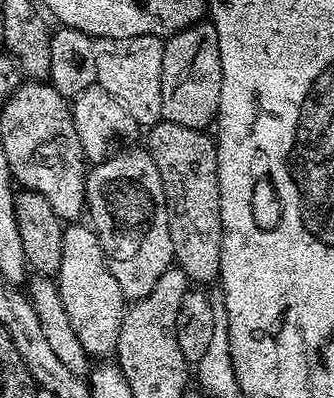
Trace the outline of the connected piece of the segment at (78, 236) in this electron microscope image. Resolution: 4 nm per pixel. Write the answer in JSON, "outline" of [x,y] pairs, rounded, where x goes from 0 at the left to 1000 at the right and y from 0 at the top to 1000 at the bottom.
{"outline":[[[201,563],[186,588],[192,641],[180,646],[168,709],[192,779],[257,889],[281,902],[326,899],[317,894],[353,872],[359,822],[383,774],[377,744],[359,731],[359,711],[347,711],[347,691],[335,691],[293,588],[266,563]]]}

